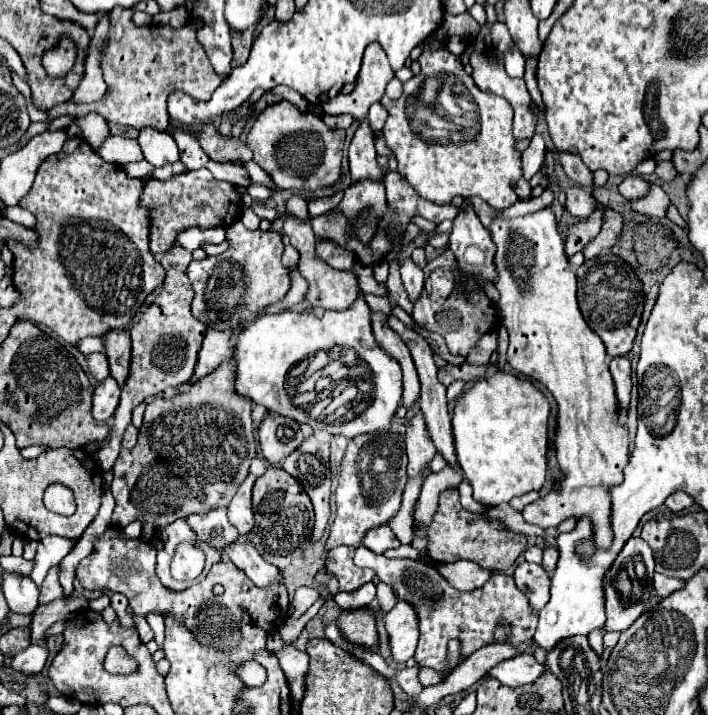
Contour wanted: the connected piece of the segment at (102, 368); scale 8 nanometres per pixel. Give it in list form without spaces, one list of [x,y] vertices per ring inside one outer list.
[[[104,352],[88,354],[86,360],[88,360],[88,370],[90,370],[90,374],[92,374],[96,380],[104,380],[104,378],[108,378],[110,370],[108,370],[108,358],[106,358]]]

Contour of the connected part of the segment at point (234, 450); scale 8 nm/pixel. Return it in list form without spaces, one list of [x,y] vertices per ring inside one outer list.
[[[236,360],[220,364],[212,374],[192,382],[186,390],[172,398],[154,398],[148,402],[142,428],[138,430],[138,442],[132,450],[122,450],[112,468],[112,494],[116,508],[112,514],[112,524],[126,526],[132,520],[144,522],[144,540],[152,540],[152,534],[160,526],[170,524],[176,516],[202,514],[220,506],[228,506],[238,486],[248,476],[250,460],[256,456],[256,438],[250,418],[252,400],[240,396],[234,388],[236,380]]]

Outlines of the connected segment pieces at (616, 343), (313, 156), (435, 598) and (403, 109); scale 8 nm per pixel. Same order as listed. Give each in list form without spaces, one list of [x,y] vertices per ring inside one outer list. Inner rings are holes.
[[[610,250],[598,254],[592,260],[586,260],[576,270],[576,278],[578,278],[580,312],[588,322],[588,326],[592,328],[592,332],[596,332],[606,344],[608,356],[612,358],[628,356],[644,310],[644,290],[640,278],[630,268],[630,264],[626,264],[618,254]]]
[[[280,100],[256,116],[246,134],[246,144],[254,152],[254,162],[270,174],[280,190],[318,190],[332,186],[340,178],[344,134],[344,130],[328,128],[316,114],[302,112],[294,104]]]
[[[358,546],[354,564],[374,570],[382,582],[388,582],[394,588],[400,600],[414,604],[420,618],[420,642],[414,654],[418,666],[428,666],[444,672],[448,640],[460,638],[462,654],[468,656],[492,642],[492,628],[496,628],[498,618],[504,618],[512,624],[512,636],[508,638],[510,644],[522,644],[524,640],[530,640],[534,636],[538,614],[530,608],[528,596],[516,588],[512,576],[492,574],[482,588],[476,588],[472,592],[456,592],[456,588],[448,586],[448,582],[440,578],[434,566],[426,566],[416,560],[390,560],[384,554],[376,554],[364,546]]]
[[[424,48],[418,62],[420,74],[404,82],[404,94],[398,100],[390,100],[388,96],[380,100],[388,110],[382,136],[398,160],[400,176],[404,176],[422,198],[436,204],[450,204],[454,196],[480,196],[494,210],[510,208],[518,200],[512,182],[522,176],[522,154],[516,150],[516,138],[512,134],[512,106],[502,96],[482,92],[472,76],[466,74],[460,58],[446,48]],[[424,108],[434,116],[424,114]]]

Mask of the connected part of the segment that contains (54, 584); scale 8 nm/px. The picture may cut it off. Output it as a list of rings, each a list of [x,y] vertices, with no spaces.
[[[52,568],[40,588],[40,604],[48,604],[62,596],[62,586],[58,584],[58,568]]]

